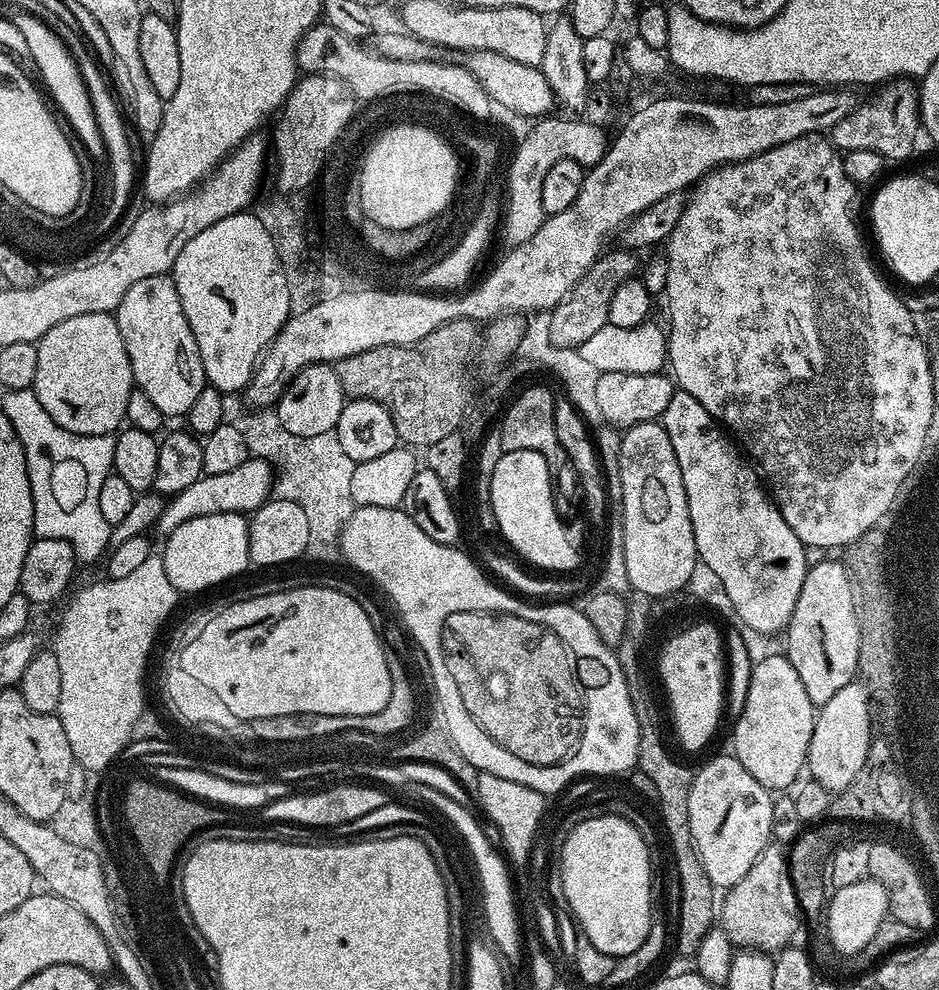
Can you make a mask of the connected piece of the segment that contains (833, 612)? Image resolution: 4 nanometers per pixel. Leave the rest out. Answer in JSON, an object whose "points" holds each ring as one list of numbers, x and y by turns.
{"points":[[843,559,820,560,811,565,806,574,806,582,802,582,801,592,798,594,797,605,794,606,793,616,788,622,786,636,788,636,788,649,786,655,790,666,802,678,802,686,806,686,806,694,810,694,813,706,830,702,838,690,857,679,859,628,858,614,855,612,856,587,851,574]]}

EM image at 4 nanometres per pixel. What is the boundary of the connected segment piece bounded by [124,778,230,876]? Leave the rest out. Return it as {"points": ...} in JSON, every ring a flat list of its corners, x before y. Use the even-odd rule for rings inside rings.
{"points":[[152,778,136,780,124,792,124,824,131,832,140,836,140,848,144,848,144,856,148,856,148,864,164,876,169,873,178,861,179,852,185,851,184,843,191,841,197,832,208,828,211,824,226,824,230,820,229,809,215,807,202,800,192,799,191,796,159,783]]}

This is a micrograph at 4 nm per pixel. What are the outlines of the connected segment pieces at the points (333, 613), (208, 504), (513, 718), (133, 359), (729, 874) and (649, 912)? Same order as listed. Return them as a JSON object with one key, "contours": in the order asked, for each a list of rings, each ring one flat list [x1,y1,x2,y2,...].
{"contours":[[[305,586,282,593,266,594,265,597,248,596,244,600,237,599,228,607,228,612,224,616,218,617,212,624,208,624,208,629,202,633,200,640,192,644,192,649,184,652,184,669,187,672,193,671,193,675,205,682,210,682,216,687,216,692,224,696,224,701,232,708,233,712,239,713,242,722,249,722,256,718,266,718,267,716,292,715,299,712,308,712,310,715,372,715,376,714,391,697,391,676,387,670,386,658,384,657,385,646,381,643,377,627,372,625,370,618,362,606,337,589,330,589,323,586]],[[249,457,237,469,229,473,202,475,194,484,173,495,164,506,164,510,155,524,162,536,173,533,182,522,191,518,206,517,209,514,238,513,251,514,264,504,274,488,274,470,271,463,256,457]],[[357,507,340,531,338,548,350,558,353,569,369,576,392,599,400,615,399,623,406,629,415,647,424,652,428,660,427,671,440,683,440,694,434,698,435,703,448,712,448,725,454,729,456,744,461,744,465,754,470,754,470,759,476,761,476,769,480,773,498,774,498,778,522,782,522,786,530,786,530,790,551,794,562,791,579,776,612,776,615,772,628,772,637,767,640,759,640,727,619,655,596,633,584,610,571,608,568,602,529,602,505,590,499,583,491,584,484,577,485,569,479,564,480,569,460,546,434,542,434,538,430,538,430,534,426,534,426,530,422,530,422,526,418,526,418,522,414,522,414,518,410,518,403,507]],[[171,275,142,278,142,282,130,286,114,315,122,342,126,342,135,387,153,400,166,418,183,417,202,393,206,381,198,342,194,342,186,314,182,314,182,302]],[[731,754,716,756,709,764,704,764,701,768,698,768,693,778,693,784,690,786,690,834,692,835,692,845,696,848,698,858,702,862,702,870,706,870,706,874,710,878,712,885,725,889,733,888,746,875,746,870,750,870,750,866,754,866,758,854,762,854,762,850,772,840,773,799,773,793,769,789,764,788,762,782,758,782,758,778,754,778,754,774,750,774,750,770,746,770,746,766,742,766,742,762,738,762,736,757]],[[605,818,586,820,571,830,562,846,561,856,558,859,558,871,562,878,562,886,566,894,566,902,570,902,570,910,580,931,602,954,614,957,625,956,642,942,646,942,646,934,652,925,654,909,652,909,652,866,649,863,652,856,644,852,646,840,637,835,635,827,627,820,619,818]]]}

